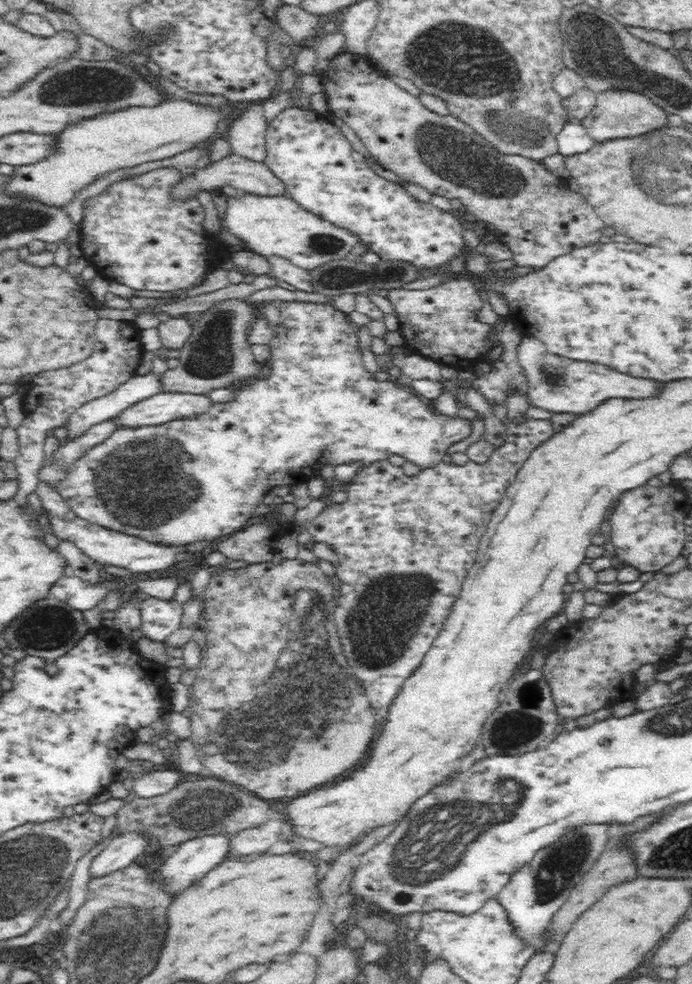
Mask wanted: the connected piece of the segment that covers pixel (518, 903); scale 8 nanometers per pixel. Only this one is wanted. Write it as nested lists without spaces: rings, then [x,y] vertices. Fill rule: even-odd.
[[[584,825],[566,833],[564,840],[554,843],[550,848],[540,850],[534,856],[534,862],[530,862],[530,870],[520,870],[514,874],[514,878],[508,885],[502,887],[496,898],[504,909],[506,917],[510,921],[510,928],[514,929],[514,935],[522,944],[530,946],[530,949],[543,952],[545,946],[544,934],[549,928],[552,917],[560,910],[560,907],[568,900],[570,891],[582,880],[582,877],[590,872],[596,859],[602,854],[608,845],[608,825]]]

